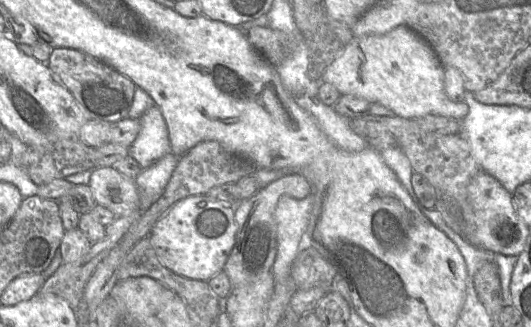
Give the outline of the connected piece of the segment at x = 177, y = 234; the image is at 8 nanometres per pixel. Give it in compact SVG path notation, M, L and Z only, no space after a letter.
M198 195L177 202L155 224L150 239L164 267L182 277L207 282L223 272L235 244L236 232L234 208Z

